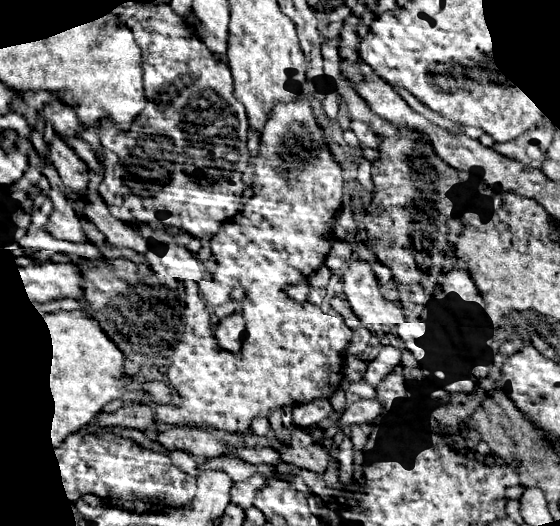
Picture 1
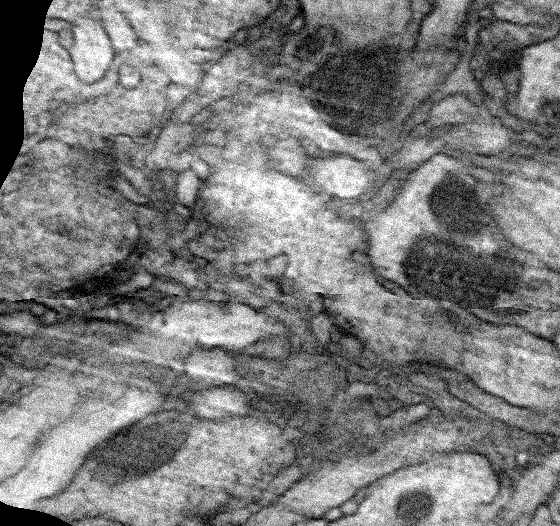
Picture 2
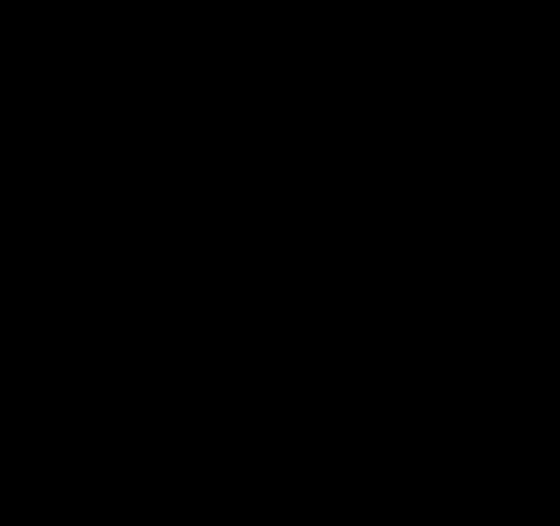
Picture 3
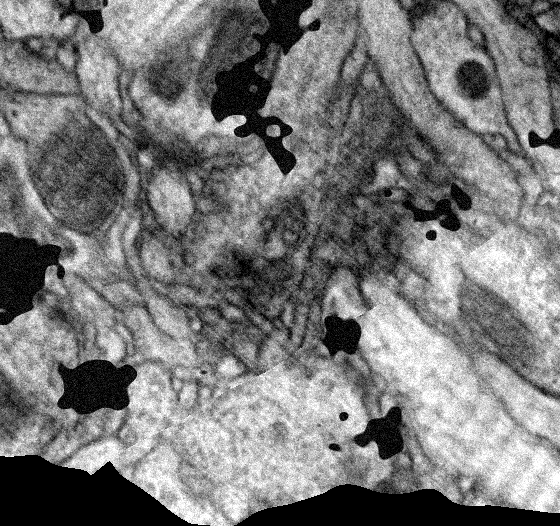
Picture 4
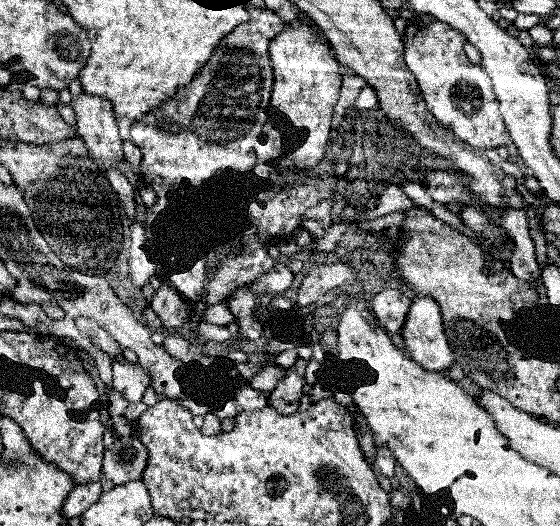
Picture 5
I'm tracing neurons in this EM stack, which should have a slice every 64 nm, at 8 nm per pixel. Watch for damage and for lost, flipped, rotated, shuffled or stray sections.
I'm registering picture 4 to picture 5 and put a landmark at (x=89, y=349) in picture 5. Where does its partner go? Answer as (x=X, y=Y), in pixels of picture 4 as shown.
(x=73, y=304)

